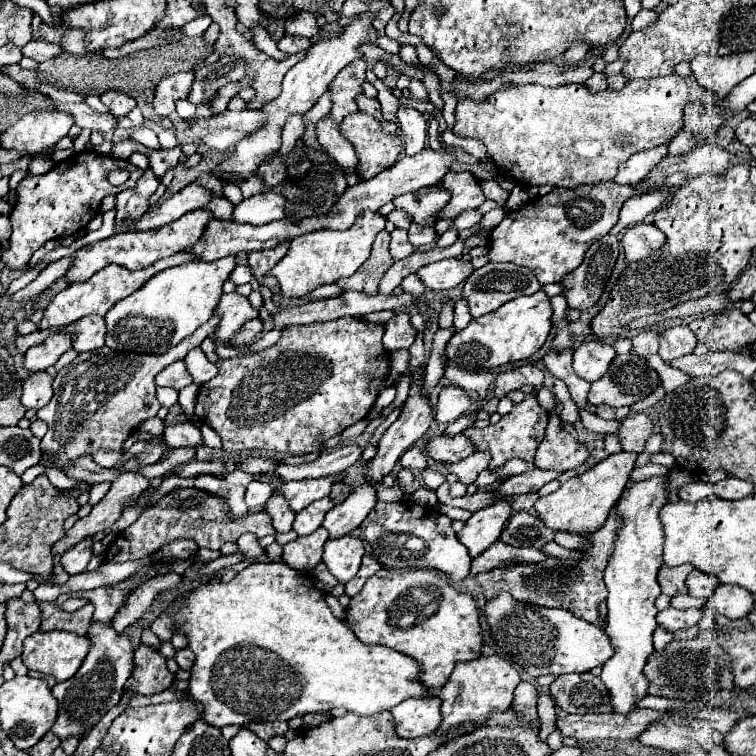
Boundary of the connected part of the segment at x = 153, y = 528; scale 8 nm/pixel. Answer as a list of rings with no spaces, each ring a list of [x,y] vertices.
[[[178,489],[162,497],[156,505],[148,507],[140,513],[140,517],[124,531],[120,531],[116,541],[108,547],[106,559],[120,563],[120,561],[134,561],[134,559],[148,559],[160,547],[168,545],[176,539],[194,539],[198,547],[220,549],[226,541],[238,541],[242,533],[256,533],[256,537],[275,535],[276,542],[281,546],[295,540],[298,535],[294,530],[286,533],[277,533],[270,523],[270,515],[266,511],[248,513],[246,517],[232,517],[220,497],[214,497],[200,489]]]

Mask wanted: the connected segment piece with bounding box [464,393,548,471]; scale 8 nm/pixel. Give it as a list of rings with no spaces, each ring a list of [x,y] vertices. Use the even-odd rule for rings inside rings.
[[[530,393],[530,395],[526,395],[524,401],[516,403],[514,409],[508,415],[504,415],[496,425],[488,425],[484,429],[470,427],[464,431],[464,435],[474,443],[476,451],[490,453],[488,471],[496,471],[498,467],[502,467],[506,461],[510,461],[514,457],[524,459],[524,461],[532,461],[538,445],[544,439],[546,425],[548,425],[548,413],[538,405],[536,393]]]

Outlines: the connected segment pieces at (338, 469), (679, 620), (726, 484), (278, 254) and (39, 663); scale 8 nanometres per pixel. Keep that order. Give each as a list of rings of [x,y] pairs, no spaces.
[[[344,445],[336,447],[328,453],[322,453],[318,459],[302,465],[288,465],[282,463],[278,467],[278,475],[282,475],[286,481],[290,479],[308,479],[308,477],[324,477],[324,475],[338,475],[352,467],[362,457],[360,445]]]
[[[668,607],[664,611],[658,613],[656,621],[668,629],[668,631],[678,631],[678,629],[688,629],[688,627],[694,627],[700,619],[702,619],[704,611],[702,609],[674,609],[674,607]]]
[[[728,477],[714,485],[714,495],[722,497],[722,499],[744,499],[744,497],[752,495],[752,489],[754,489],[754,485],[750,481],[744,481],[738,477]]]
[[[288,241],[280,243],[278,247],[270,249],[270,251],[252,251],[248,253],[248,265],[252,269],[252,275],[256,277],[256,281],[260,285],[266,285],[268,289],[272,289],[278,281],[272,277],[272,267],[286,255],[288,251]]]
[[[70,631],[34,633],[26,637],[22,663],[38,673],[54,675],[56,681],[70,679],[88,655],[90,639]]]

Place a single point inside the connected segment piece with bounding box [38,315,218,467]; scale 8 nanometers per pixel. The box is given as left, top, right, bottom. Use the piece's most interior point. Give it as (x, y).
(102, 395)

